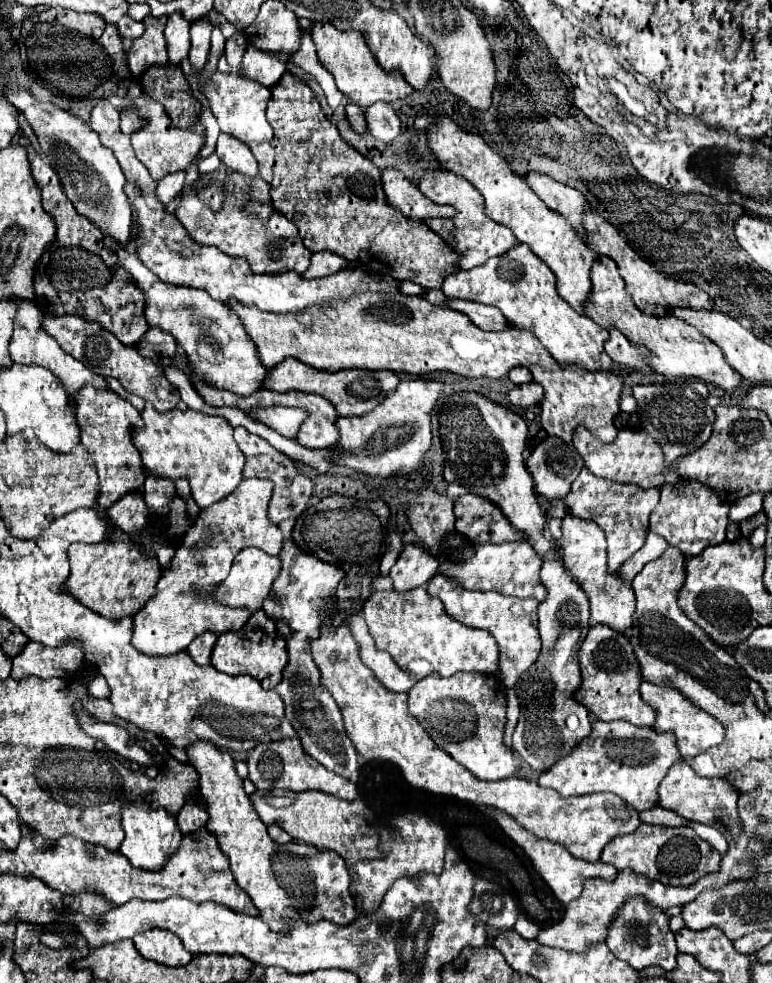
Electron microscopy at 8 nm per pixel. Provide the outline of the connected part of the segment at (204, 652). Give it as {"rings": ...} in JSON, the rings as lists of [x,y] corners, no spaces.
{"rings":[[[201,634],[199,638],[195,638],[195,642],[191,642],[191,646],[187,646],[187,654],[193,658],[195,664],[207,666],[215,640],[217,640],[215,634]]]}

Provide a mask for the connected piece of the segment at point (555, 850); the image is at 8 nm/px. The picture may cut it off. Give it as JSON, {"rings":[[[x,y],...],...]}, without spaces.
{"rings":[[[487,808],[487,814],[489,814],[489,818],[493,818],[493,820],[501,826],[501,830],[503,830],[517,846],[523,848],[523,852],[529,856],[529,860],[531,860],[533,868],[537,870],[537,874],[541,876],[541,880],[553,890],[553,894],[555,894],[563,904],[569,904],[571,900],[579,898],[579,894],[581,894],[581,890],[583,890],[583,882],[585,882],[587,878],[603,878],[603,880],[609,880],[609,882],[611,882],[611,880],[619,874],[619,870],[615,870],[615,866],[611,866],[611,864],[579,860],[579,858],[571,856],[565,846],[553,844],[553,842],[547,842],[547,840],[541,840],[541,838],[533,836],[529,830],[525,830],[523,826],[519,826],[509,814],[503,814],[503,810],[499,812],[499,810],[493,810],[493,808]]]}

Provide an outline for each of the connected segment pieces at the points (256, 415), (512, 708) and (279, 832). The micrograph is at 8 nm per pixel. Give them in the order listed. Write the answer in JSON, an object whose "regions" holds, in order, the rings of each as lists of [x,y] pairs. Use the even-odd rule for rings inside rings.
{"regions":[[[[271,406],[259,408],[249,414],[253,420],[259,420],[273,430],[277,430],[285,438],[295,438],[301,422],[305,420],[307,412],[303,408],[285,408],[285,406]]],[[[507,690],[507,724],[505,724],[505,744],[511,748],[511,736],[515,730],[519,718],[519,700],[515,696],[515,690]]],[[[275,824],[268,827],[268,834],[271,836],[272,840],[278,844],[286,844],[293,840],[285,830]]]]}

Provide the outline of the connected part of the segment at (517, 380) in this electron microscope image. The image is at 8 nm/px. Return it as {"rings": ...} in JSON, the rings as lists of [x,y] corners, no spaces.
{"rings":[[[513,368],[509,374],[507,374],[507,378],[513,382],[513,384],[523,384],[523,382],[531,382],[533,380],[533,376],[531,376],[531,372],[527,370],[527,368]]]}

